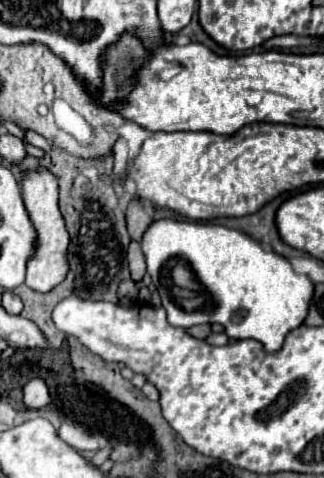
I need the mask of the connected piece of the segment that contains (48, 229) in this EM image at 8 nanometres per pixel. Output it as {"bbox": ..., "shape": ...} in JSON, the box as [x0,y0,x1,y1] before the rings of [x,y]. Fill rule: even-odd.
{"bbox":[23,170,69,292],"shape":[[[47,170],[27,172],[23,178],[23,202],[37,232],[35,254],[31,254],[31,262],[27,262],[25,284],[37,292],[49,292],[67,274],[67,246],[69,246],[69,234],[65,230],[65,222],[57,206],[57,178]]]}

